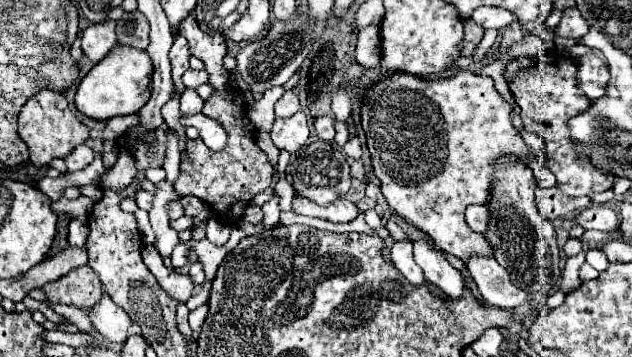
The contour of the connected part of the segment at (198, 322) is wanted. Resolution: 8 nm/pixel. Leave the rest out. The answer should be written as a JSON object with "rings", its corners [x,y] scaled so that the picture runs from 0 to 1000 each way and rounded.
{"rings":[[[320,852],[320,857],[313,857],[310,868],[301,874],[301,919],[304,919],[304,930],[307,930],[310,941],[313,941],[316,924],[320,924],[320,902],[326,896],[326,880],[329,880],[329,852]]]}

